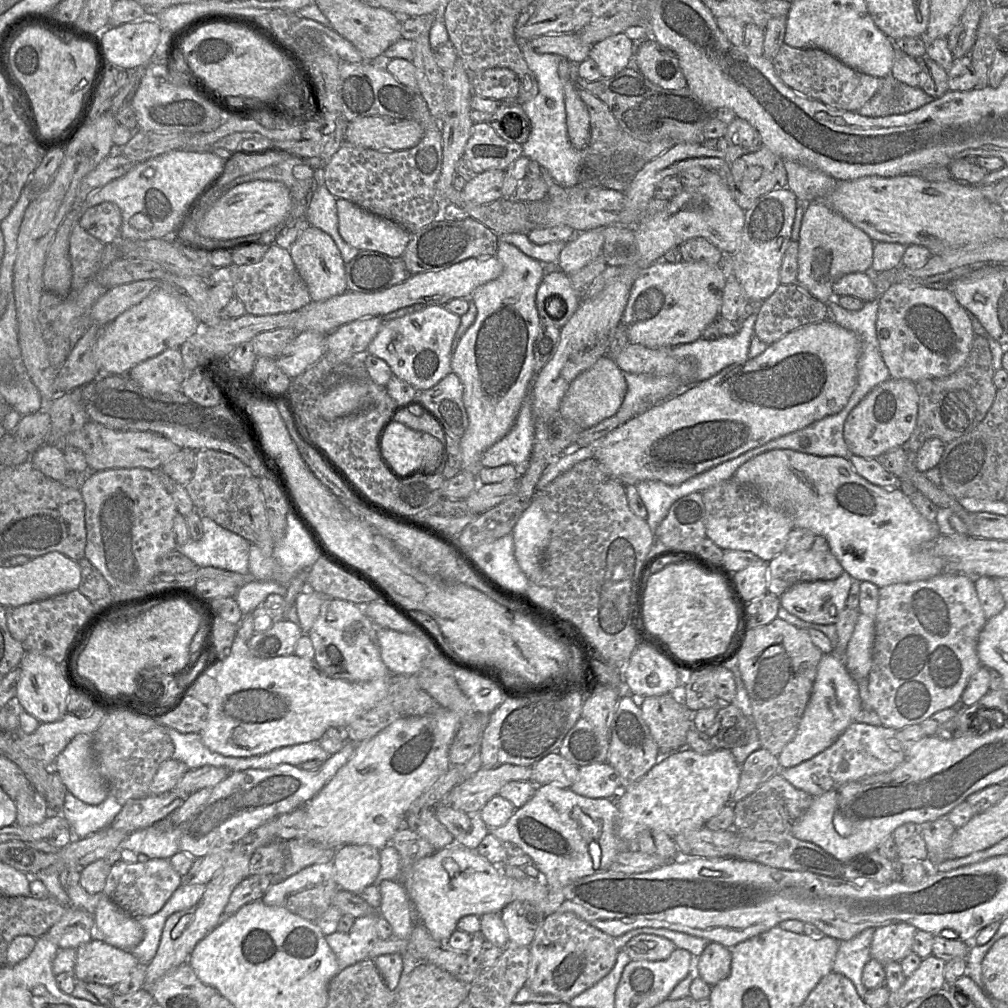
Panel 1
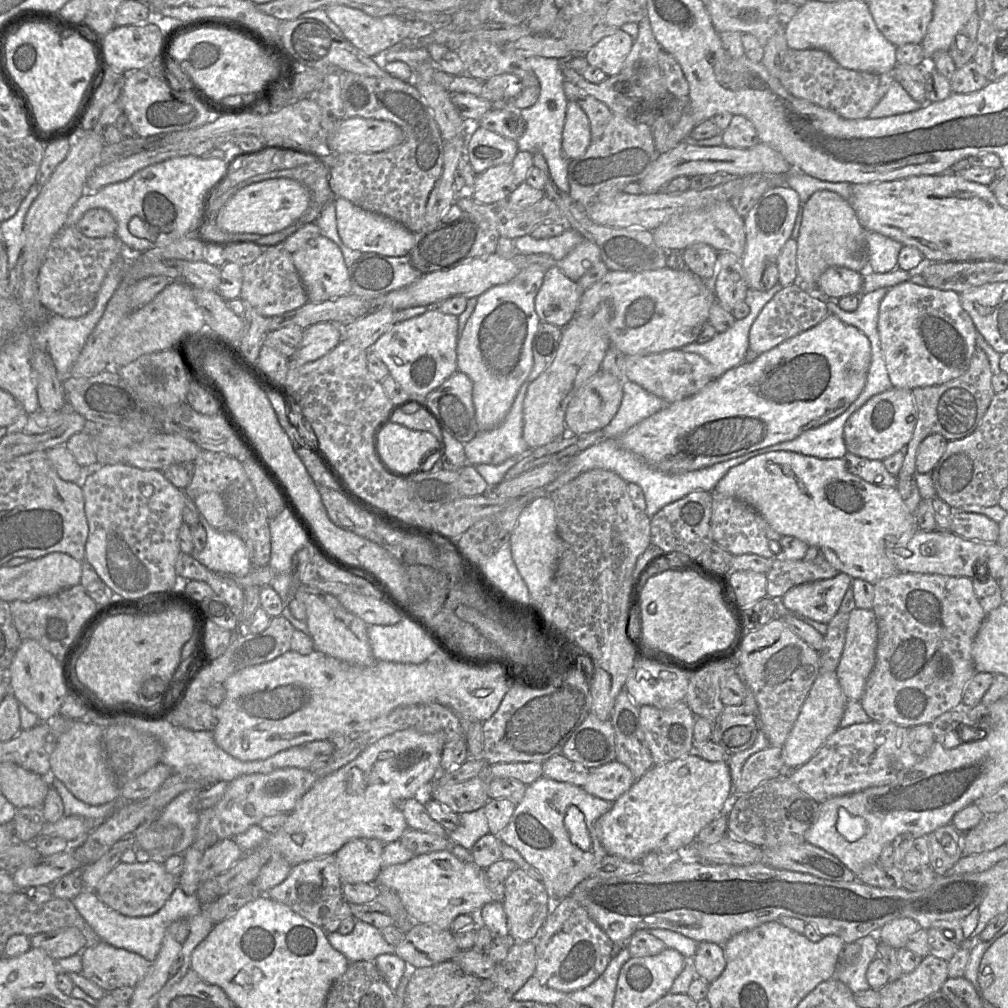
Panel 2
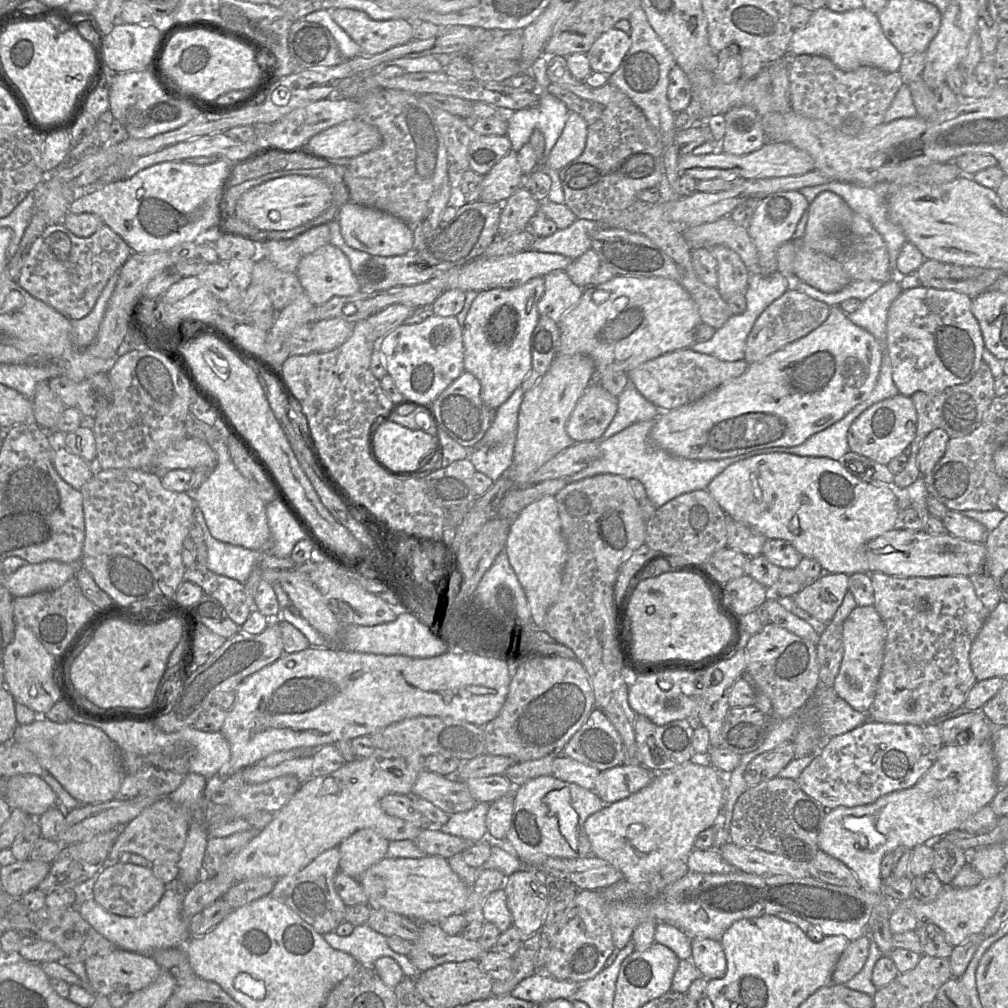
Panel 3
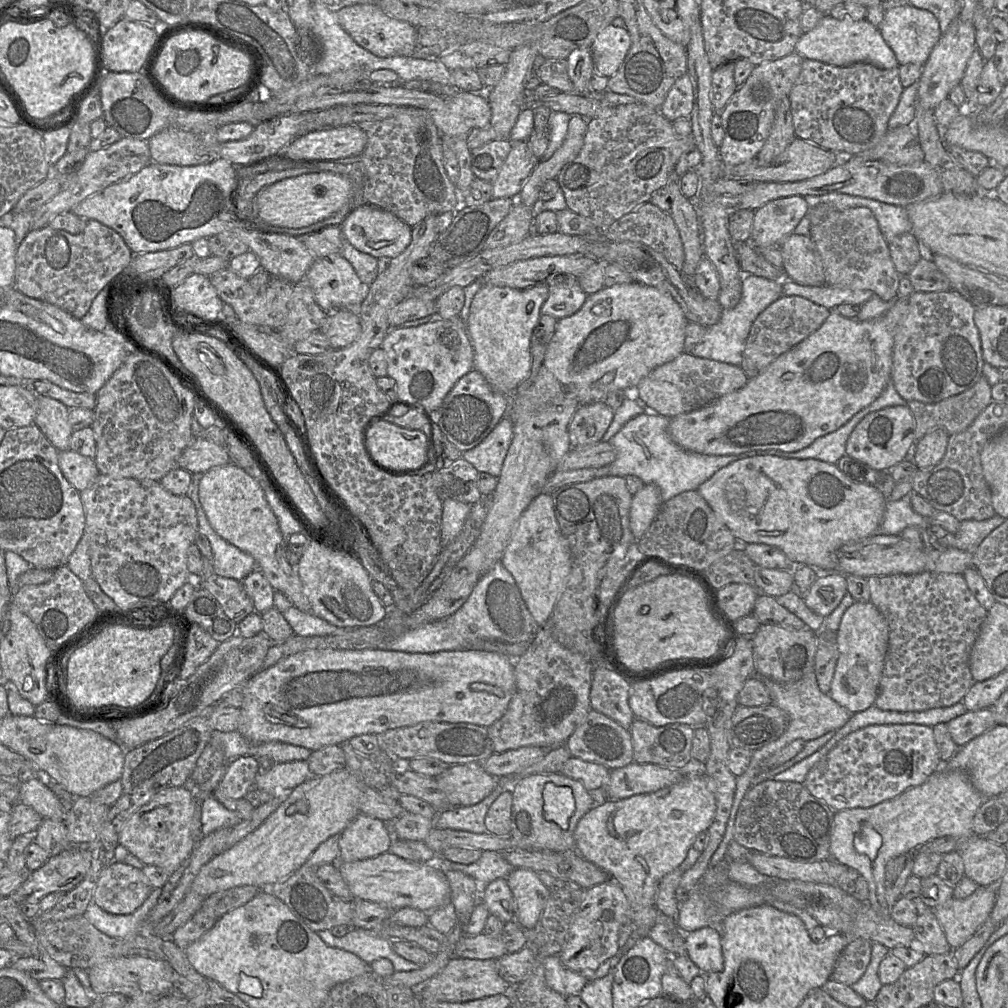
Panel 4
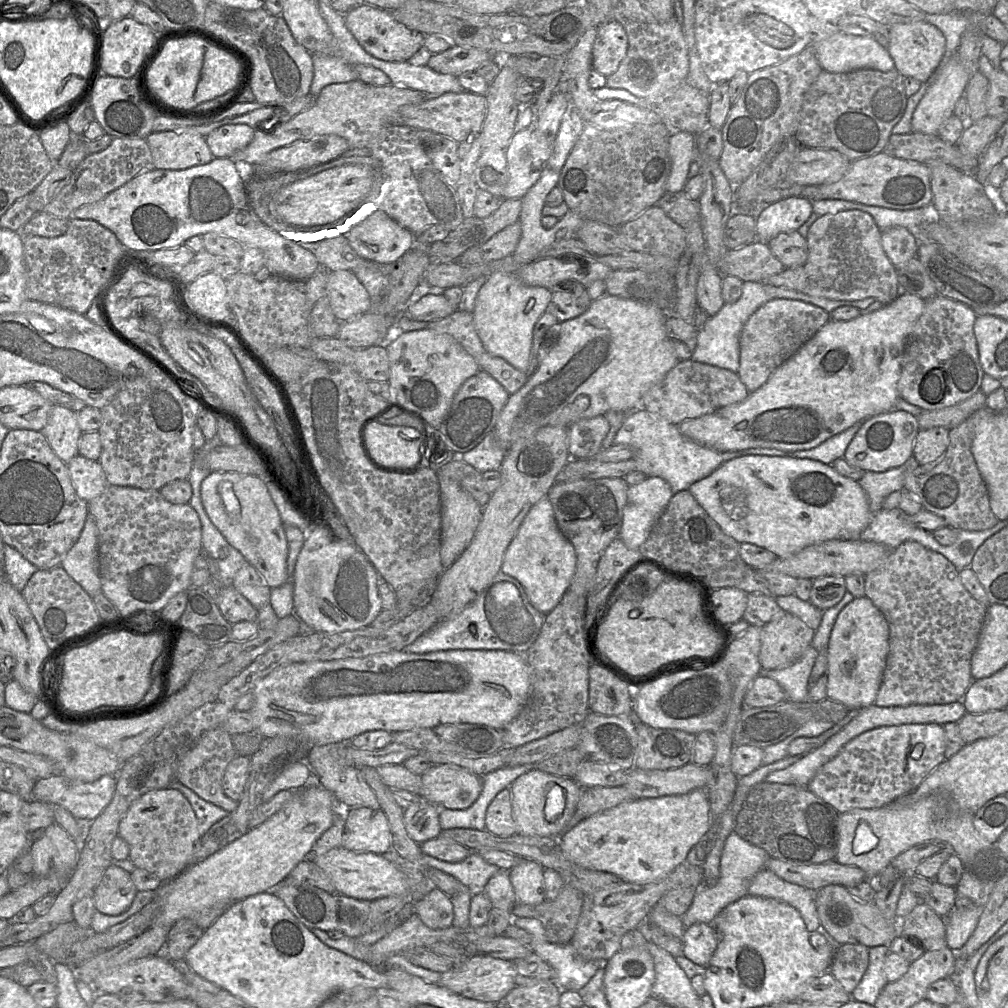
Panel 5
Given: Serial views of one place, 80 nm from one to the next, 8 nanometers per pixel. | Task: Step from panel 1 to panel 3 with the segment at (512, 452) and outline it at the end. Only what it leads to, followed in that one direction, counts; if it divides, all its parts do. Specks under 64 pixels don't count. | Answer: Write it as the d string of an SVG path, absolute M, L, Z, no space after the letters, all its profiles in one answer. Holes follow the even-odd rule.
M519 386L511 396L496 409L496 416L477 447L500 444L506 437L517 433L518 416L525 391Z

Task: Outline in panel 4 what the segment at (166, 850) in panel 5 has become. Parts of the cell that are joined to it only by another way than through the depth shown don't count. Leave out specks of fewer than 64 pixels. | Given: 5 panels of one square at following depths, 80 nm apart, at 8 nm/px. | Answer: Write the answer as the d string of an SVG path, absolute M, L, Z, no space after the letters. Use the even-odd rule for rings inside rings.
M186 786L174 787L155 794L124 824L119 844L127 848L145 866L161 867L171 875L192 853L196 840L192 835L195 793Z

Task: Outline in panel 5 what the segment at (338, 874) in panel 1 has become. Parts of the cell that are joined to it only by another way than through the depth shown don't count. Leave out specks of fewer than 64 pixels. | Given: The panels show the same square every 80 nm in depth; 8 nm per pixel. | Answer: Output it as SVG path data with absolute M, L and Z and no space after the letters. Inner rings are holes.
M349 808L342 846L359 853L382 855L389 851L392 847L392 836L384 811L381 808Z

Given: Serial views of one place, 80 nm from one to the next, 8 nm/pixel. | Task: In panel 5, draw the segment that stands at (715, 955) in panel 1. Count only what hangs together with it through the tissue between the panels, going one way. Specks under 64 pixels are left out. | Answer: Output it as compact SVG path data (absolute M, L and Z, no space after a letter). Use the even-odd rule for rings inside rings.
M695 923L683 935L683 955L701 967L707 967L714 955L719 935L712 924Z

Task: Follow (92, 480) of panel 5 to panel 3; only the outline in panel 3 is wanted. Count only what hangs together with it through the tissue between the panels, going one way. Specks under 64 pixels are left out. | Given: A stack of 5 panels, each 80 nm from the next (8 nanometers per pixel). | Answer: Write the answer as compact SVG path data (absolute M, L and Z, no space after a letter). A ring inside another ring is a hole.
M56 445L54 467L60 477L77 490L80 490L97 470L96 458L89 463L71 453L64 445Z

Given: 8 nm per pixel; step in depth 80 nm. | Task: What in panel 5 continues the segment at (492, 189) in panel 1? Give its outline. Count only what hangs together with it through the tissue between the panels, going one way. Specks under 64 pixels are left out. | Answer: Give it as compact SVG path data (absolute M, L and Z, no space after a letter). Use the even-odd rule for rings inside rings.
M531 126L514 134L505 155L507 183L502 198L521 199L547 166L551 144Z

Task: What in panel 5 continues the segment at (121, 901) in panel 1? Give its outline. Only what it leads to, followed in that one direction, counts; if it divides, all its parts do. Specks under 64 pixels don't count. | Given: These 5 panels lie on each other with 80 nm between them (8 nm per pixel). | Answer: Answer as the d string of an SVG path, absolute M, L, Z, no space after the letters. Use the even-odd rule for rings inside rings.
M111 865L103 873L94 891L94 906L102 914L117 916L130 908L137 893L131 874Z

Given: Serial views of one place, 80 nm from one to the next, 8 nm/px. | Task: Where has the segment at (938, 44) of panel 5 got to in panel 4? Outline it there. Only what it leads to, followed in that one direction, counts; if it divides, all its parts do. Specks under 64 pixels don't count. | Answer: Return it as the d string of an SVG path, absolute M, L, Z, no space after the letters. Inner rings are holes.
M909 4L886 10L877 28L894 52L899 65L915 63L923 66L942 35L939 22L931 12Z

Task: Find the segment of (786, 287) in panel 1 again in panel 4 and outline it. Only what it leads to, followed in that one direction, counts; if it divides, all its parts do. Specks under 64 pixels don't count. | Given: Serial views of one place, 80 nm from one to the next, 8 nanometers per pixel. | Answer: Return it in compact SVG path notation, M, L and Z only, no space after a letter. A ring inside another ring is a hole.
M782 295L753 322L746 340L741 368L748 377L761 374L775 359L815 332L828 318L830 310L801 296Z

